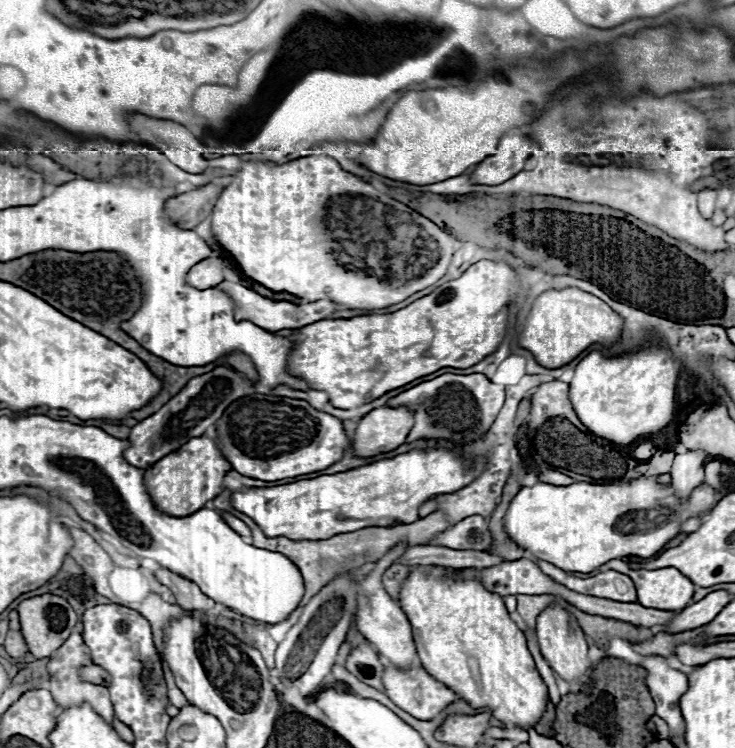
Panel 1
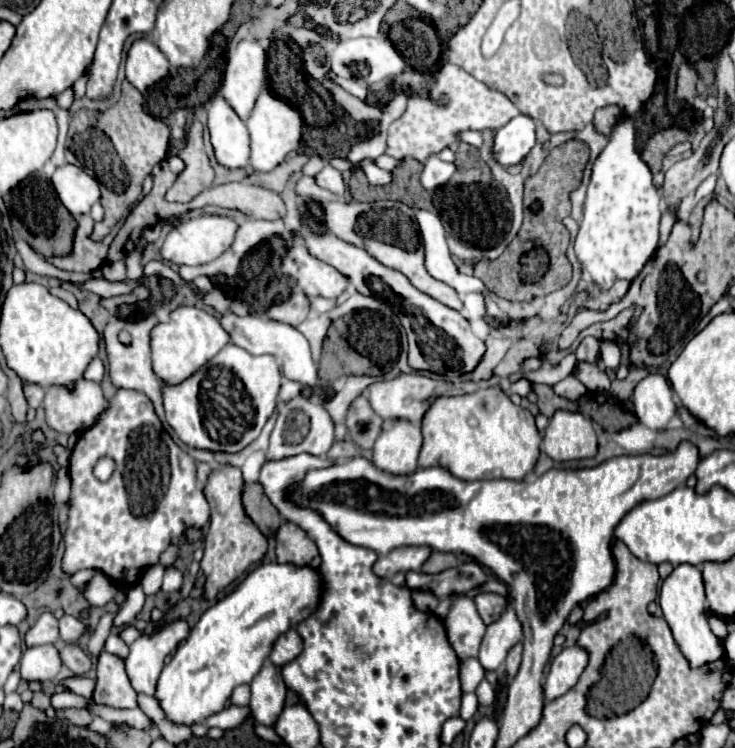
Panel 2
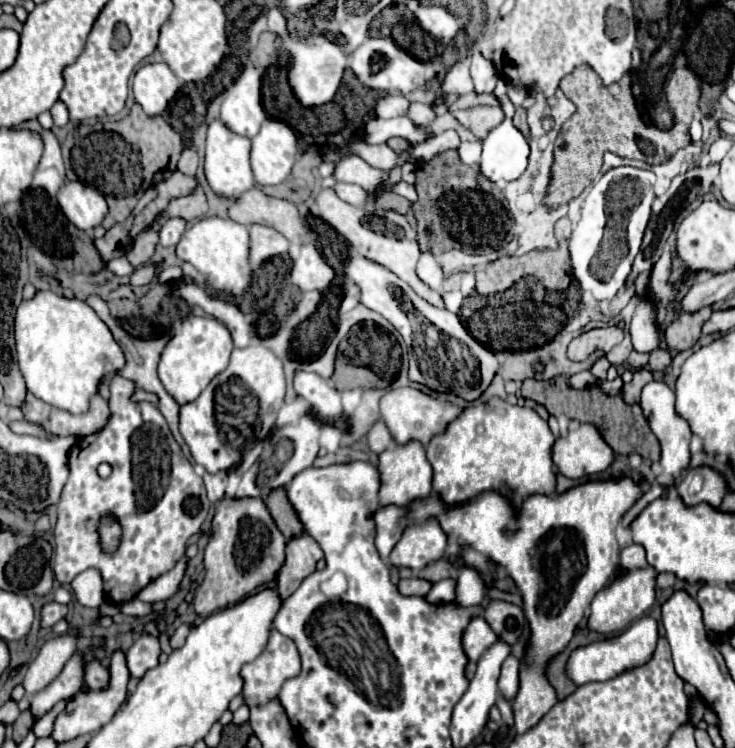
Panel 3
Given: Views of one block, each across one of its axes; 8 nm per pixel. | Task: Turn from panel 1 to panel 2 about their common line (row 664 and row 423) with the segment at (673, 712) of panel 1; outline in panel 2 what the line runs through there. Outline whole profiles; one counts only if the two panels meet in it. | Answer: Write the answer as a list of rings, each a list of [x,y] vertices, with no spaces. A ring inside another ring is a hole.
[[[650,374],[638,382],[632,402],[638,420],[652,430],[664,430],[678,412],[672,388],[662,374]]]

